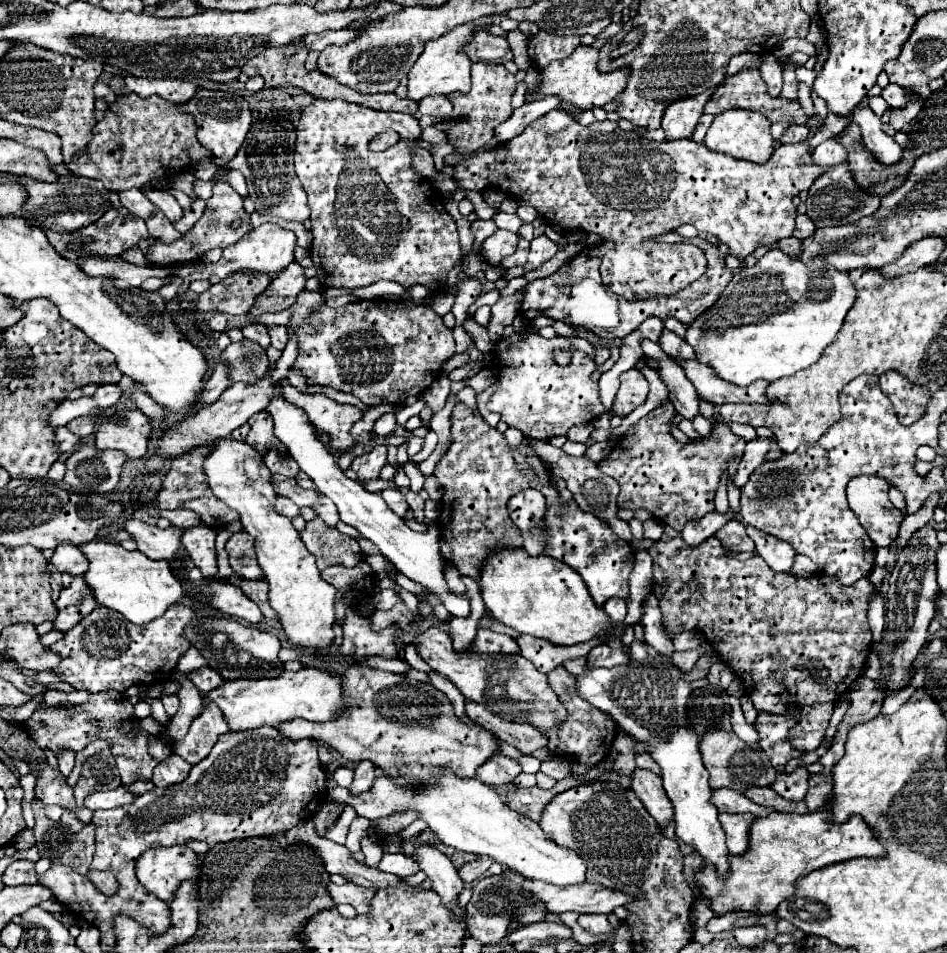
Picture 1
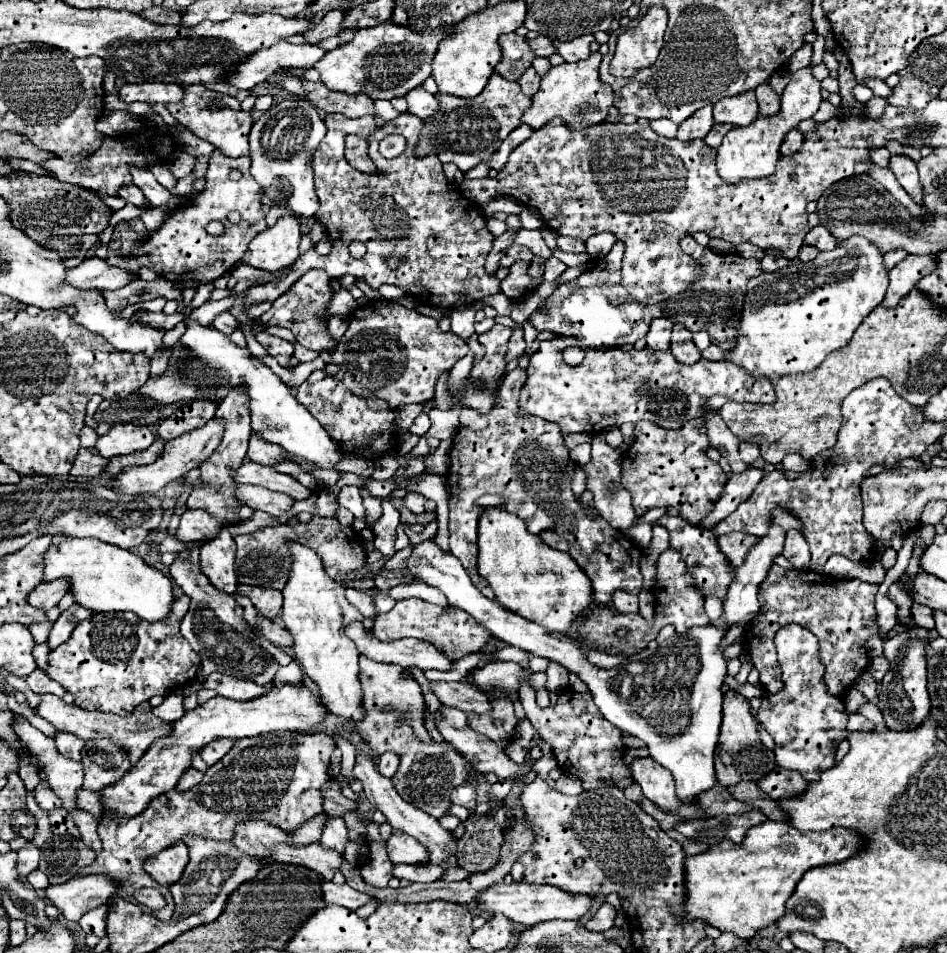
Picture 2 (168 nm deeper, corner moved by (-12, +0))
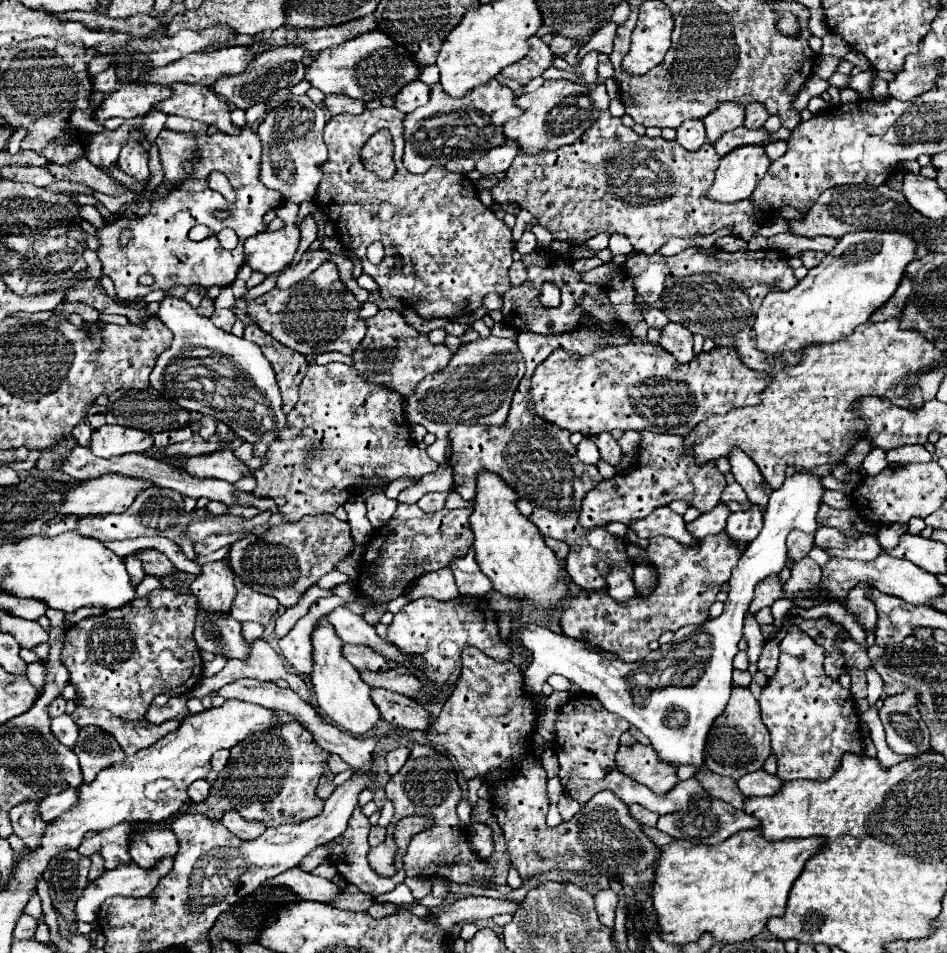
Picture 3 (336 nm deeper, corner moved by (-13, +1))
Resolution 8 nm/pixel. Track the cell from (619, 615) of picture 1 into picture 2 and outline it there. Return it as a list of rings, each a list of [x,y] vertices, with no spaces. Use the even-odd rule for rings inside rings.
[[[617,590],[617,592],[615,592],[613,606],[615,606],[615,610],[617,610],[617,612],[623,612],[623,614],[635,614],[635,612],[639,612],[637,596],[627,594],[625,590]]]

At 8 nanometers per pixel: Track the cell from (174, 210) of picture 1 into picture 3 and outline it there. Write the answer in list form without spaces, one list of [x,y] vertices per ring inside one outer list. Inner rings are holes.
[[[128,141],[118,157],[118,167],[136,177],[136,179],[148,179],[150,171],[148,171],[148,151],[138,143],[138,141]]]

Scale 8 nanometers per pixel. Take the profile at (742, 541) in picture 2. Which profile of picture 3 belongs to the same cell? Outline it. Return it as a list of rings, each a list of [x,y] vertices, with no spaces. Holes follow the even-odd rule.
[[[724,531],[704,537],[698,547],[682,545],[670,537],[652,537],[646,553],[650,565],[658,571],[658,585],[650,597],[632,597],[630,601],[618,603],[608,591],[582,591],[560,605],[562,633],[610,651],[624,661],[642,661],[650,651],[648,645],[662,633],[678,631],[692,623],[700,625],[708,619],[708,607],[718,595],[716,589],[730,579],[730,573],[740,559],[738,545]]]

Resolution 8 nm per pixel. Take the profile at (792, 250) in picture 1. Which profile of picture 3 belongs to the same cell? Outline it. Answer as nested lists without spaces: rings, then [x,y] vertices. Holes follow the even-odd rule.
[[[808,251],[808,253],[802,253],[802,263],[804,263],[804,267],[806,269],[812,269],[812,267],[816,267],[822,259],[826,257],[826,253],[816,253],[816,251]]]

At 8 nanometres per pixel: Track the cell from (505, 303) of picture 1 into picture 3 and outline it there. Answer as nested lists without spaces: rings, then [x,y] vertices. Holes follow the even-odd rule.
[[[490,335],[488,339],[476,339],[472,343],[460,345],[452,355],[446,371],[428,375],[414,393],[406,399],[404,415],[412,425],[424,425],[428,433],[436,435],[436,443],[426,451],[438,463],[446,463],[444,447],[448,441],[448,431],[458,423],[468,425],[504,425],[508,419],[512,395],[524,377],[524,357],[516,341],[500,339]]]

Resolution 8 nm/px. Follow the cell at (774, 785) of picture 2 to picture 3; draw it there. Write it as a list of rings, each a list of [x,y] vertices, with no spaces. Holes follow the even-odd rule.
[[[760,769],[756,773],[748,773],[748,775],[740,777],[736,783],[744,797],[774,795],[782,787],[782,781],[776,775],[768,775],[764,769]]]

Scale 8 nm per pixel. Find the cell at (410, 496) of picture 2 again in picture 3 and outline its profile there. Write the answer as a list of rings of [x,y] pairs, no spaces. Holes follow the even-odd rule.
[[[426,493],[420,501],[418,501],[418,507],[426,513],[434,513],[434,511],[440,511],[444,509],[444,503],[448,499],[448,493]]]

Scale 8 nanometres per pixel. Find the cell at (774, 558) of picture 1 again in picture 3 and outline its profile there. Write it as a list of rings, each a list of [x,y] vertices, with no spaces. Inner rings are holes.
[[[796,529],[790,531],[788,541],[786,541],[786,545],[788,545],[788,557],[792,561],[800,561],[802,557],[806,557],[810,553],[812,541],[814,541],[814,537],[808,535],[808,533],[802,533],[802,531],[796,531]]]

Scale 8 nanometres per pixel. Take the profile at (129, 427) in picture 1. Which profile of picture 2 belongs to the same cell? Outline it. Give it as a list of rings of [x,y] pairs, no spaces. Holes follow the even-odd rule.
[[[115,424],[109,434],[101,436],[95,444],[103,458],[111,458],[113,454],[131,454],[137,450],[145,450],[153,444],[153,434],[147,426],[135,424]]]

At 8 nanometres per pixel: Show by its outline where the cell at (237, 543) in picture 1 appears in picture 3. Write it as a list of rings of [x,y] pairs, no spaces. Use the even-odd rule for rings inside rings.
[[[316,515],[302,517],[296,523],[282,523],[270,529],[274,541],[260,541],[256,535],[248,535],[242,541],[230,547],[230,565],[234,573],[258,593],[276,597],[282,607],[292,607],[300,601],[306,591],[298,591],[298,587],[312,587],[322,575],[332,571],[340,559],[352,553],[352,537],[350,525],[346,521],[338,521],[334,515]]]

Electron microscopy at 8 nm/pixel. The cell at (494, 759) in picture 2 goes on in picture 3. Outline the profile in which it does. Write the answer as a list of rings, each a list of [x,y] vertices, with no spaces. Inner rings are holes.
[[[372,689],[372,701],[378,707],[384,721],[408,731],[428,731],[430,713],[424,705],[408,699],[406,695],[386,689]]]

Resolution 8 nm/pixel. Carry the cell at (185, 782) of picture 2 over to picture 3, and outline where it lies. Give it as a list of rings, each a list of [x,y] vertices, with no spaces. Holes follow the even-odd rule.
[[[196,781],[196,783],[192,783],[192,785],[188,787],[188,795],[190,795],[190,799],[192,799],[194,803],[202,803],[202,801],[206,801],[208,791],[210,791],[208,781]]]

